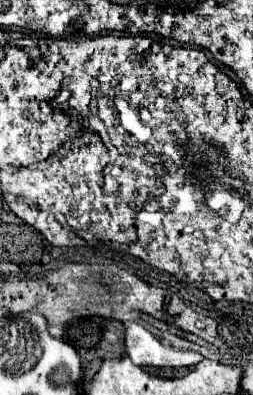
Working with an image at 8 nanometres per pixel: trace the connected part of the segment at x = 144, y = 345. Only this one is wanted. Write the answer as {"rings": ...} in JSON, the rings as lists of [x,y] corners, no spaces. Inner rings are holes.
{"rings":[[[129,324],[125,332],[125,348],[129,358],[137,366],[157,366],[157,368],[179,368],[179,366],[195,366],[203,360],[199,352],[191,350],[175,350],[171,346],[163,346],[149,330],[141,324]]]}

